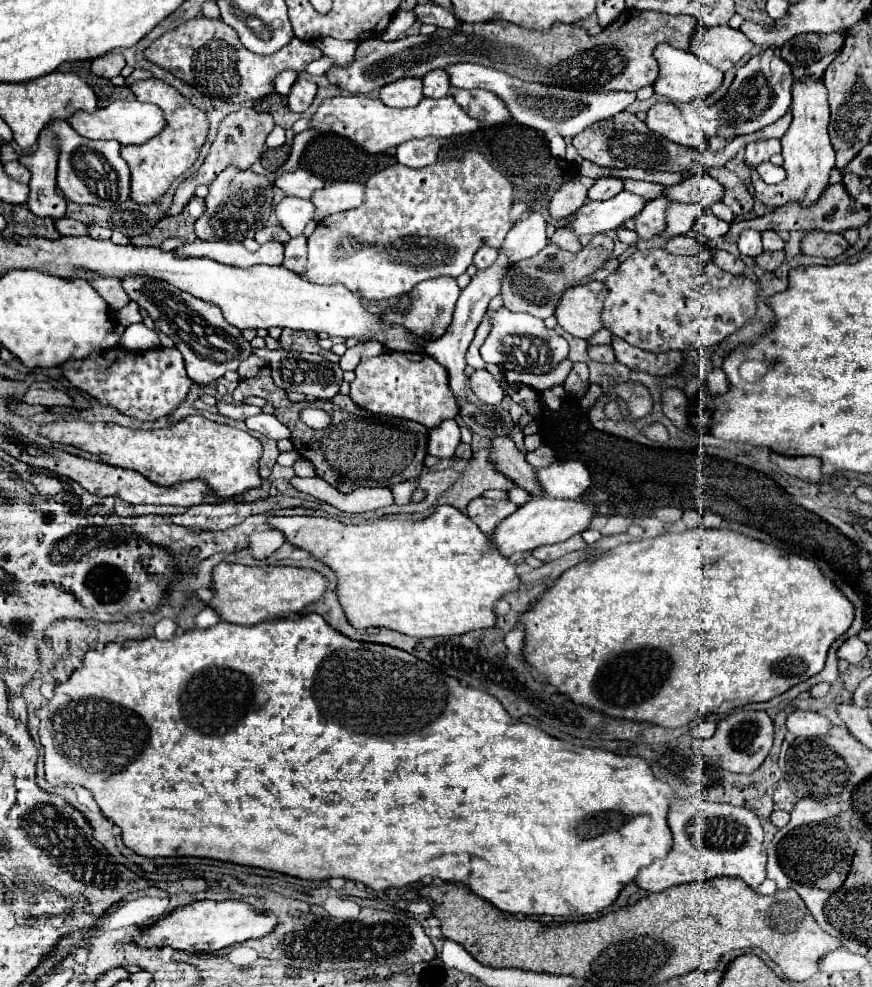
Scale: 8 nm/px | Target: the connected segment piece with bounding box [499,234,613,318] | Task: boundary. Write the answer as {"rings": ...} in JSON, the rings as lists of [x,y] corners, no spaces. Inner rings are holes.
{"rings":[[[607,234],[593,236],[589,244],[583,246],[583,250],[577,254],[557,248],[557,244],[547,244],[547,248],[541,250],[537,256],[531,256],[529,260],[521,260],[507,268],[499,294],[503,298],[503,306],[509,308],[511,312],[527,312],[537,318],[553,316],[563,292],[569,290],[571,286],[577,286],[597,270],[601,270],[603,264],[611,258],[611,254],[613,240]]]}

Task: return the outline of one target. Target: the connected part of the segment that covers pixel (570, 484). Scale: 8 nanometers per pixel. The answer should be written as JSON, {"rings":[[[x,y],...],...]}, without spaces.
{"rings":[[[553,462],[537,470],[537,480],[543,496],[549,498],[579,498],[591,484],[589,470],[577,462]]]}

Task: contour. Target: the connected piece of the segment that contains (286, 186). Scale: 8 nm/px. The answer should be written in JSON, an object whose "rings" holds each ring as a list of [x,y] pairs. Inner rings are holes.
{"rings":[[[295,170],[295,172],[279,172],[275,178],[275,186],[279,186],[287,196],[309,198],[313,196],[315,190],[321,190],[325,182],[307,170]]]}

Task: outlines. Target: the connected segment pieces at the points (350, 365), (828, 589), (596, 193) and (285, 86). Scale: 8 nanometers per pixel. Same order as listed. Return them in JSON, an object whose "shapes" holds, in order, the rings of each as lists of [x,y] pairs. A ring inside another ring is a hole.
{"shapes":[[[[358,342],[354,347],[349,348],[349,350],[341,356],[339,366],[341,366],[343,370],[355,370],[357,364],[359,364],[359,360],[368,353],[369,346],[367,347],[367,345],[371,345],[371,342]]],[[[695,528],[685,532],[665,532],[655,538],[643,538],[629,544],[621,544],[599,558],[591,558],[579,562],[577,566],[569,568],[553,588],[545,592],[537,604],[521,616],[525,624],[525,660],[537,672],[549,678],[559,692],[567,694],[577,704],[589,706],[597,712],[603,712],[613,718],[629,718],[629,720],[645,720],[665,728],[685,726],[687,722],[705,718],[707,714],[725,714],[731,708],[739,708],[751,702],[767,702],[795,684],[809,680],[811,676],[819,674],[825,666],[827,652],[831,644],[849,630],[855,620],[855,606],[853,602],[839,590],[837,582],[831,580],[815,562],[797,556],[785,554],[781,548],[773,548],[773,544],[761,544],[749,536],[741,536],[735,530],[723,528]]],[[[597,178],[595,184],[587,192],[587,198],[589,200],[609,200],[615,194],[619,194],[621,190],[623,190],[621,178]]],[[[281,72],[275,80],[275,92],[281,96],[287,96],[295,80],[297,80],[297,72]]]]}

